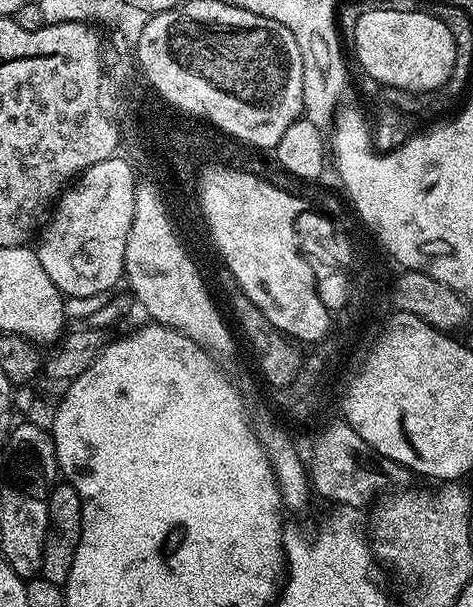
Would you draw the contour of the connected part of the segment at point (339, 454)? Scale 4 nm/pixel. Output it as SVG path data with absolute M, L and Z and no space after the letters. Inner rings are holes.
M337 418L333 424L324 428L324 433L316 440L310 460L310 479L312 491L324 500L333 500L333 505L348 510L371 505L389 490L404 490L414 480L413 473L393 460L383 460L366 441L343 419ZM345 504L345 505L344 505Z

